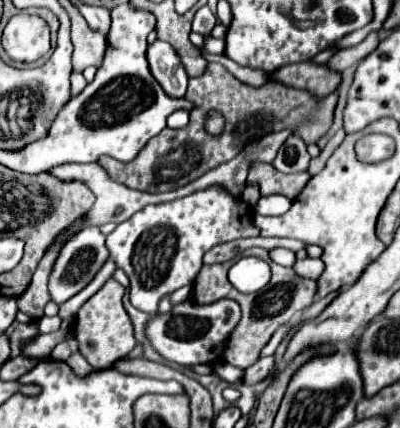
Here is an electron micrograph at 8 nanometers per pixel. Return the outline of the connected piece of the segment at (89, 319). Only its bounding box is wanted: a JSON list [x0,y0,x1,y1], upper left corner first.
[72,278,136,370]

